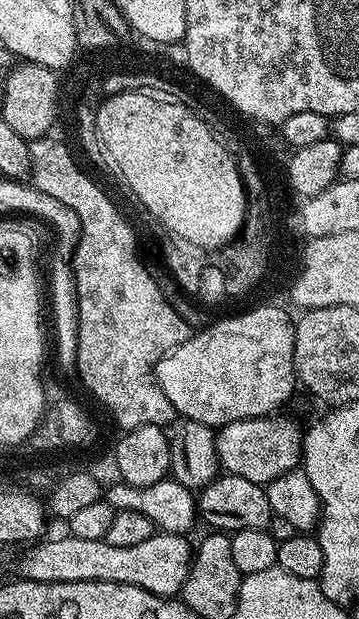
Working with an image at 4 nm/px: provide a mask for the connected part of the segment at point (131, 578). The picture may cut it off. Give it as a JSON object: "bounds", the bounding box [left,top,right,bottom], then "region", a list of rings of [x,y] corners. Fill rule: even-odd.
{"bounds":[17,533,194,597],"region":[[[68,533],[62,539],[42,538],[24,548],[25,556],[17,563],[17,575],[40,583],[74,583],[75,581],[103,581],[122,583],[147,589],[166,597],[180,596],[181,586],[187,581],[189,567],[193,563],[194,548],[189,547],[185,535],[154,533],[139,545],[111,545],[108,541],[86,541]]]}

